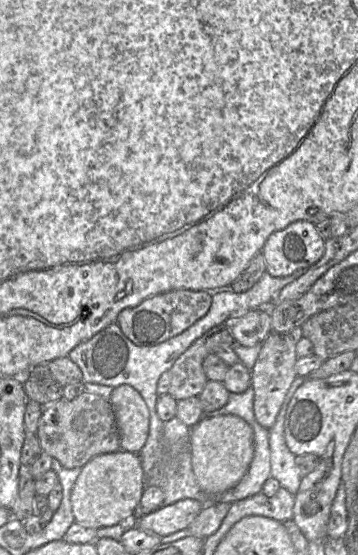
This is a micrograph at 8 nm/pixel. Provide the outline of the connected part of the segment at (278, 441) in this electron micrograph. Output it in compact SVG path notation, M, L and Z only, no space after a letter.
M297 376L291 387L289 388L281 409L276 417L274 425L269 429L269 446L270 446L270 461L271 461L271 476L279 481L281 487L287 489L291 494L297 494L302 476L300 474L299 468L296 465L296 456L288 448L285 436L284 436L284 422L287 407L294 394L294 392L303 384L306 377Z

